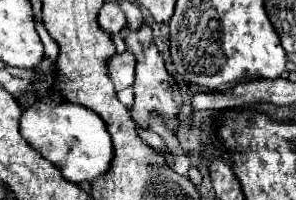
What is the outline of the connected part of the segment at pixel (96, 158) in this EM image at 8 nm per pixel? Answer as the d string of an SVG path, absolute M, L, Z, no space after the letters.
M50 97L36 101L22 111L20 133L42 157L56 165L62 177L70 183L92 181L94 177L106 173L106 169L110 167L112 141L106 123L94 111L78 103L52 101Z

